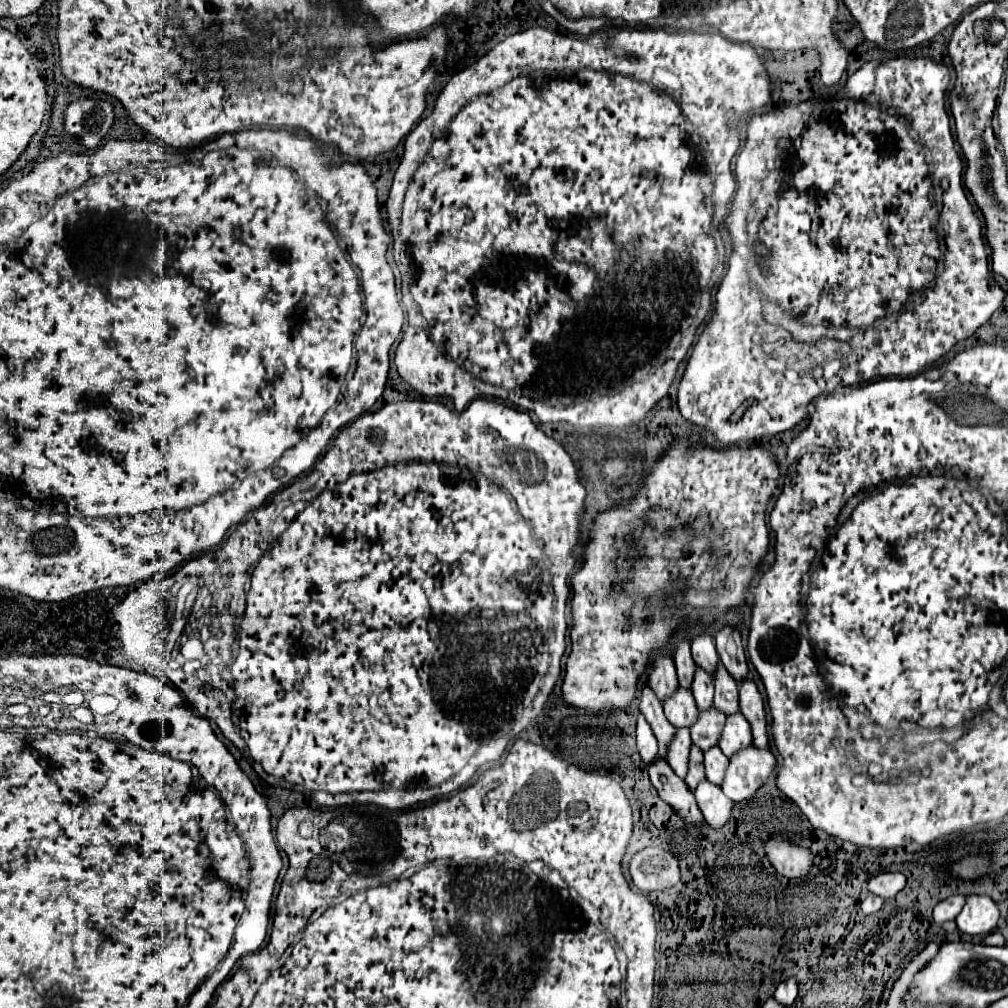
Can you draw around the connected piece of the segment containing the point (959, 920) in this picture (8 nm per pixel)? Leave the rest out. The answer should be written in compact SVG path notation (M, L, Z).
M970 895L956 917L956 927L966 935L986 935L994 931L1000 911L988 895Z

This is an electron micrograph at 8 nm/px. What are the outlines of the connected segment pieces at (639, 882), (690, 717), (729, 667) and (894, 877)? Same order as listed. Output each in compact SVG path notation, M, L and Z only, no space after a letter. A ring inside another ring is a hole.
M648 847L630 861L630 875L642 893L674 887L680 881L678 859L660 847Z
M678 689L678 695L672 695L670 701L664 703L664 713L674 727L692 727L698 719L698 709L692 691Z
M724 627L716 635L716 649L718 649L720 661L724 663L726 671L736 681L746 679L748 665L746 665L746 655L744 655L744 647L742 647L742 641L740 641L740 633L732 627Z
M880 873L868 881L868 891L882 897L892 899L906 885L906 877L902 873Z

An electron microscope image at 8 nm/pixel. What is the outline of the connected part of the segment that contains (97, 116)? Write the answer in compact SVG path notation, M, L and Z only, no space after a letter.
M78 99L64 113L64 129L86 149L96 149L114 121L112 103L100 99Z

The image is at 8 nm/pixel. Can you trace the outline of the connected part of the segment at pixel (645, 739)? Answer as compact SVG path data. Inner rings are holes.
M642 715L638 717L638 727L636 727L636 739L638 739L638 753L646 765L652 765L658 757L658 747L654 747L654 733L650 731L650 725Z

